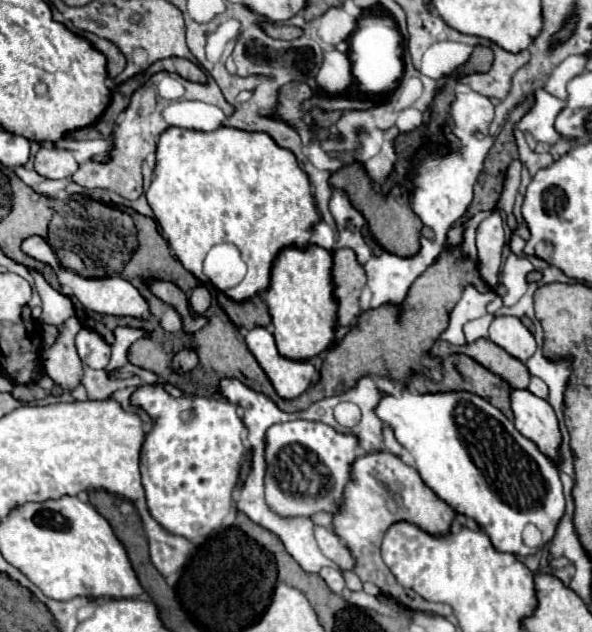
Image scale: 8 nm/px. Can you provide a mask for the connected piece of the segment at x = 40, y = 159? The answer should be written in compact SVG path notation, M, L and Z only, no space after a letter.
M44 144L36 154L34 168L38 174L56 180L56 178L72 176L78 170L78 162L68 150L58 148L54 144Z

